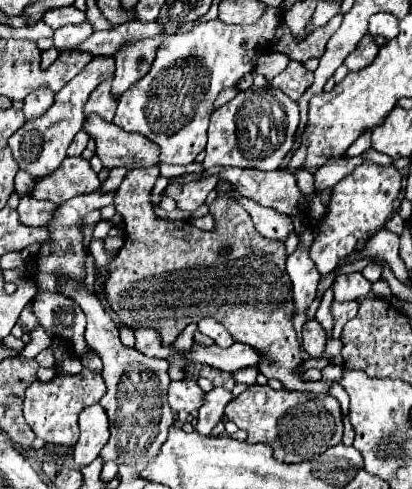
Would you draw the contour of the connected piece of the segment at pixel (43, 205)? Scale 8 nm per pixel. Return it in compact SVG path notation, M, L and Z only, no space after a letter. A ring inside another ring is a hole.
M23 196L19 206L17 206L17 214L19 214L19 220L25 224L25 226L43 226L43 222L47 222L55 210L55 204L53 202L47 202L47 200L37 200L33 196Z

